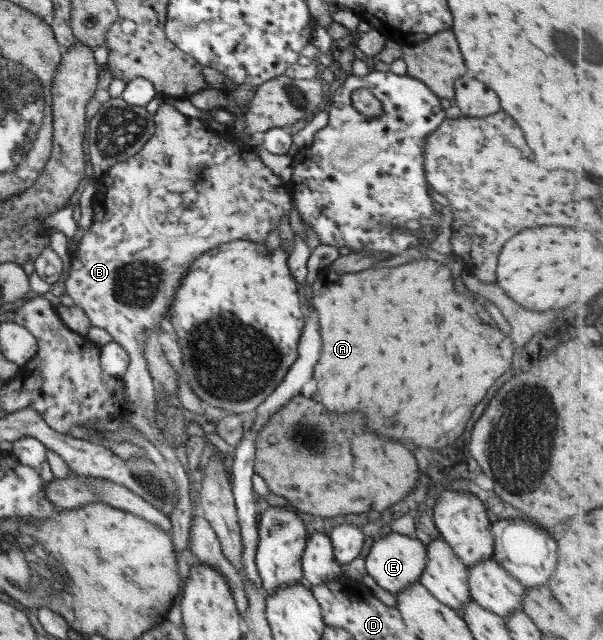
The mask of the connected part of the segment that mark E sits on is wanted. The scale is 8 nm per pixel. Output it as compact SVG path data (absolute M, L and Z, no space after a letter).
M390 532L384 537L375 537L364 557L366 575L370 575L376 585L382 587L391 594L395 594L402 588L408 587L412 582L418 582L419 575L424 569L426 552L424 543L398 533Z

